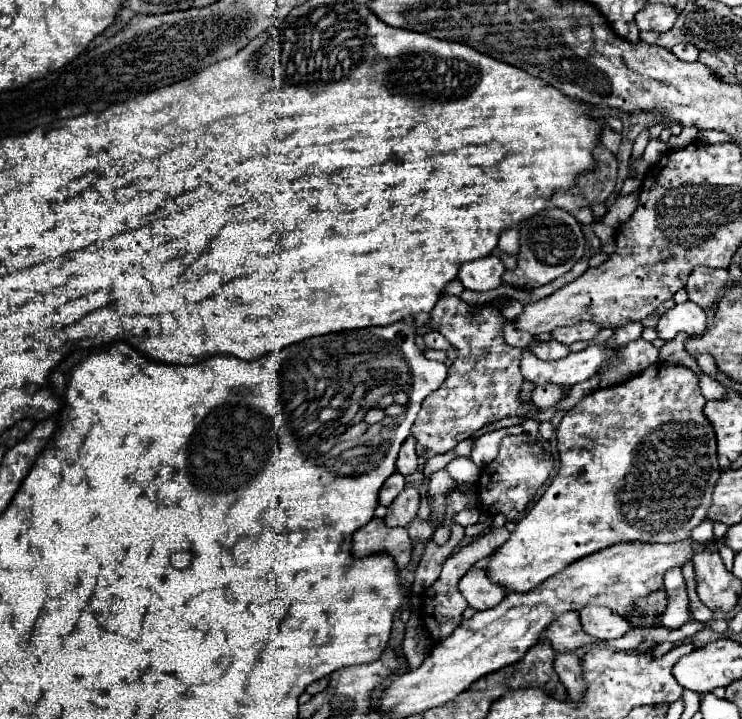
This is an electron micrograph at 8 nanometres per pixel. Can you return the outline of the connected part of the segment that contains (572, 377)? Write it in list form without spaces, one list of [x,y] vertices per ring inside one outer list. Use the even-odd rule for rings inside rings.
[[[602,344],[590,346],[582,352],[568,354],[566,358],[544,362],[524,350],[522,358],[522,376],[532,384],[558,384],[558,386],[574,386],[576,382],[584,382],[598,372],[598,366],[606,360],[606,348]]]

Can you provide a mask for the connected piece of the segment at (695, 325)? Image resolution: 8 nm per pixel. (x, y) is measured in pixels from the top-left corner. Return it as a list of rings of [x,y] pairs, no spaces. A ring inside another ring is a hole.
[[[694,302],[676,304],[674,308],[666,310],[656,324],[658,338],[662,338],[664,342],[674,340],[678,332],[702,334],[706,328],[708,328],[708,316]]]

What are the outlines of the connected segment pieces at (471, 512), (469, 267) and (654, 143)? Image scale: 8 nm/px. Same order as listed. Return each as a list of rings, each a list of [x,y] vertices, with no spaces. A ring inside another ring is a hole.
[[[466,508],[458,514],[454,514],[452,520],[454,520],[454,524],[460,524],[460,526],[472,526],[478,522],[478,516],[480,516],[480,512],[476,508]]]
[[[490,254],[482,260],[466,262],[458,270],[458,278],[466,290],[494,290],[502,284],[502,274],[506,272],[502,260]]]
[[[657,138],[648,143],[642,157],[650,166],[654,166],[667,151],[666,143]]]

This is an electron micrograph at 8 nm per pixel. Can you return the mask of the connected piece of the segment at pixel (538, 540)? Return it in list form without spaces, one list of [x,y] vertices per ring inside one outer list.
[[[662,362],[646,368],[642,374],[638,374],[636,378],[632,378],[620,386],[612,386],[608,390],[596,390],[596,392],[584,396],[570,412],[566,412],[566,416],[562,418],[562,422],[558,426],[558,450],[560,450],[560,462],[562,462],[558,476],[552,480],[552,484],[548,486],[544,496],[534,504],[534,508],[516,524],[516,530],[510,534],[510,538],[492,554],[492,560],[484,570],[488,574],[488,578],[494,584],[504,586],[510,592],[514,590],[514,592],[524,594],[524,592],[534,590],[544,580],[558,574],[560,570],[564,570],[568,564],[576,562],[578,558],[594,554],[612,544],[620,544],[620,542],[648,542],[648,544],[666,542],[666,544],[670,544],[670,542],[688,540],[694,526],[698,526],[704,520],[706,510],[712,504],[712,492],[714,492],[716,480],[720,478],[720,466],[718,466],[718,456],[716,456],[716,436],[714,436],[712,424],[708,422],[708,418],[702,412],[704,404],[706,404],[706,398],[700,392],[696,374],[686,366],[662,364]]]

